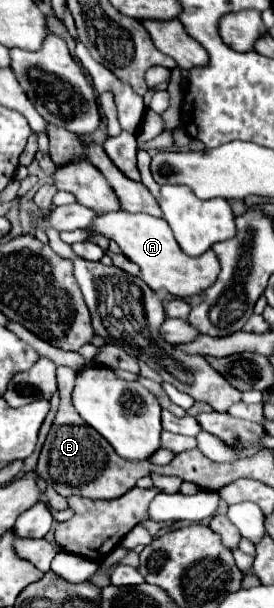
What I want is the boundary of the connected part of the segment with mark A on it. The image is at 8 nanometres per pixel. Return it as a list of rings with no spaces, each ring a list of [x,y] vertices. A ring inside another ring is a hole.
[[[125,210],[107,212],[103,216],[97,216],[85,230],[61,232],[61,240],[67,244],[87,242],[91,234],[101,234],[107,240],[113,240],[123,250],[123,254],[141,268],[139,278],[155,292],[163,290],[177,298],[189,298],[211,286],[219,276],[217,256],[213,252],[203,254],[201,258],[189,258],[187,254],[183,254],[173,238],[169,224],[163,218],[155,218],[149,214],[129,214]]]

